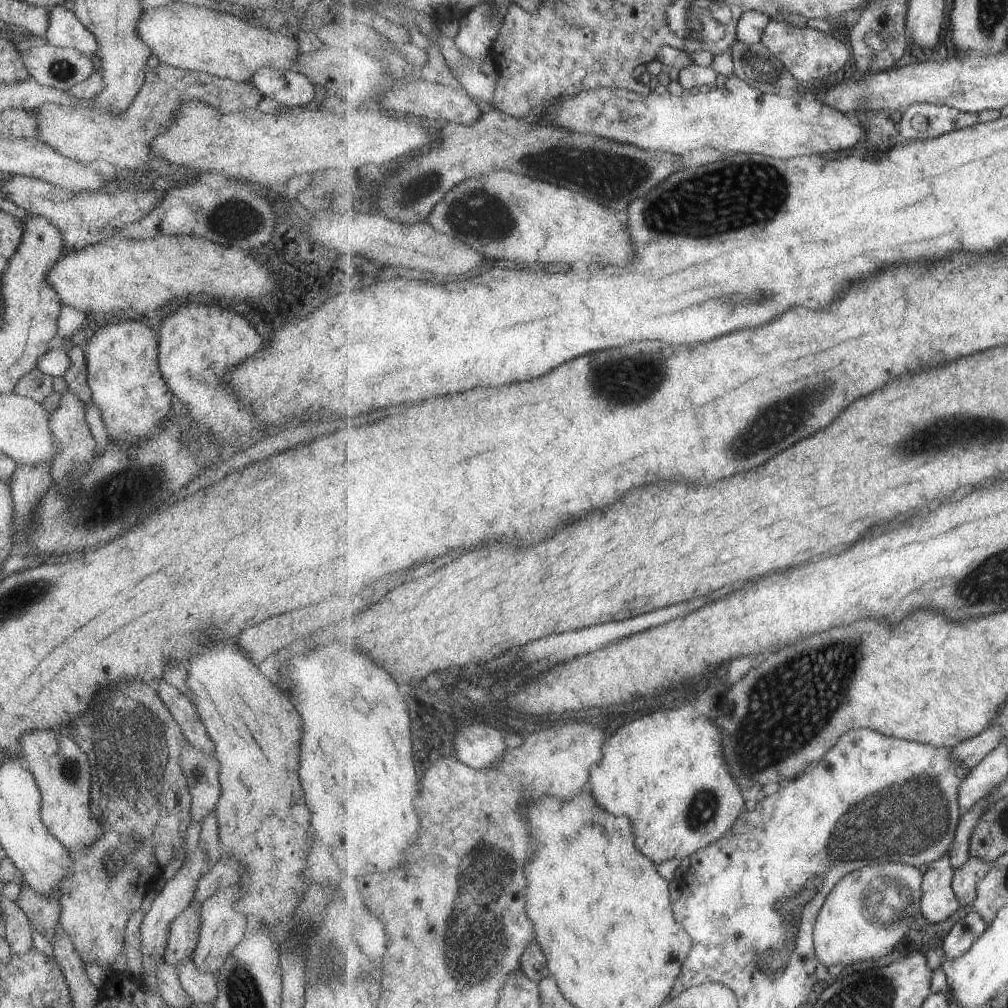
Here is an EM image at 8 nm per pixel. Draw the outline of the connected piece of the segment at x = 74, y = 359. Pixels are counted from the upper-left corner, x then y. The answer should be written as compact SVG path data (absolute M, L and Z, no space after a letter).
M73 346L67 357L70 366L63 380L67 384L67 389L81 402L81 406L92 401L91 392L89 391L86 378L86 359L83 350L79 346Z

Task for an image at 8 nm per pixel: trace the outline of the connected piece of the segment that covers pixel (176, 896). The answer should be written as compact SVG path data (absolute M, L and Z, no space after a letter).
M198 845L195 846L195 848L189 852L187 860L182 862L180 868L177 869L173 878L164 882L164 885L157 891L155 899L151 902L149 912L143 916L143 921L141 922L140 927L140 952L143 959L141 962L141 972L144 971L146 976L145 978L140 976L135 979L135 981L139 981L140 984L143 984L147 990L157 991L155 983L155 966L164 956L164 947L167 941L169 922L174 920L183 910L185 910L194 898L195 884L197 884L199 876L205 874L205 872L207 872L207 870L212 866L211 864L207 864L205 860L207 860L207 856L205 856L203 848Z

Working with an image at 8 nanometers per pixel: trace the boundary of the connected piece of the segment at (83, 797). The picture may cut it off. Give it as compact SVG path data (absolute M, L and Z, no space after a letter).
M33 730L19 738L21 759L27 761L41 795L39 816L47 830L73 854L91 848L103 834L103 826L95 822L88 810L88 791L91 786L91 766L87 756L70 735L58 730Z

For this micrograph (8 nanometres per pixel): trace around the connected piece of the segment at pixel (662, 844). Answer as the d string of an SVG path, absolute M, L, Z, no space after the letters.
M690 699L688 703L680 706L679 709L675 710L664 709L661 712L655 712L655 714L647 714L627 726L623 726L617 734L611 734L611 736L603 744L603 760L599 764L595 764L591 768L591 778L589 782L593 784L593 796L595 800L601 804L603 800L603 806L607 812L617 815L625 815L633 820L635 824L635 846L639 848L641 854L653 858L653 862L658 865L667 862L667 860L673 860L673 858L678 858L683 860L684 858L692 858L693 854L707 848L713 842L721 840L731 828L739 822L739 817L743 814L745 810L745 801L750 797L751 794L746 793L739 782L733 778L731 770L729 770L729 764L725 760L725 752L723 752L724 744L724 730L721 730L712 718L707 718L707 716L696 716L694 701Z

